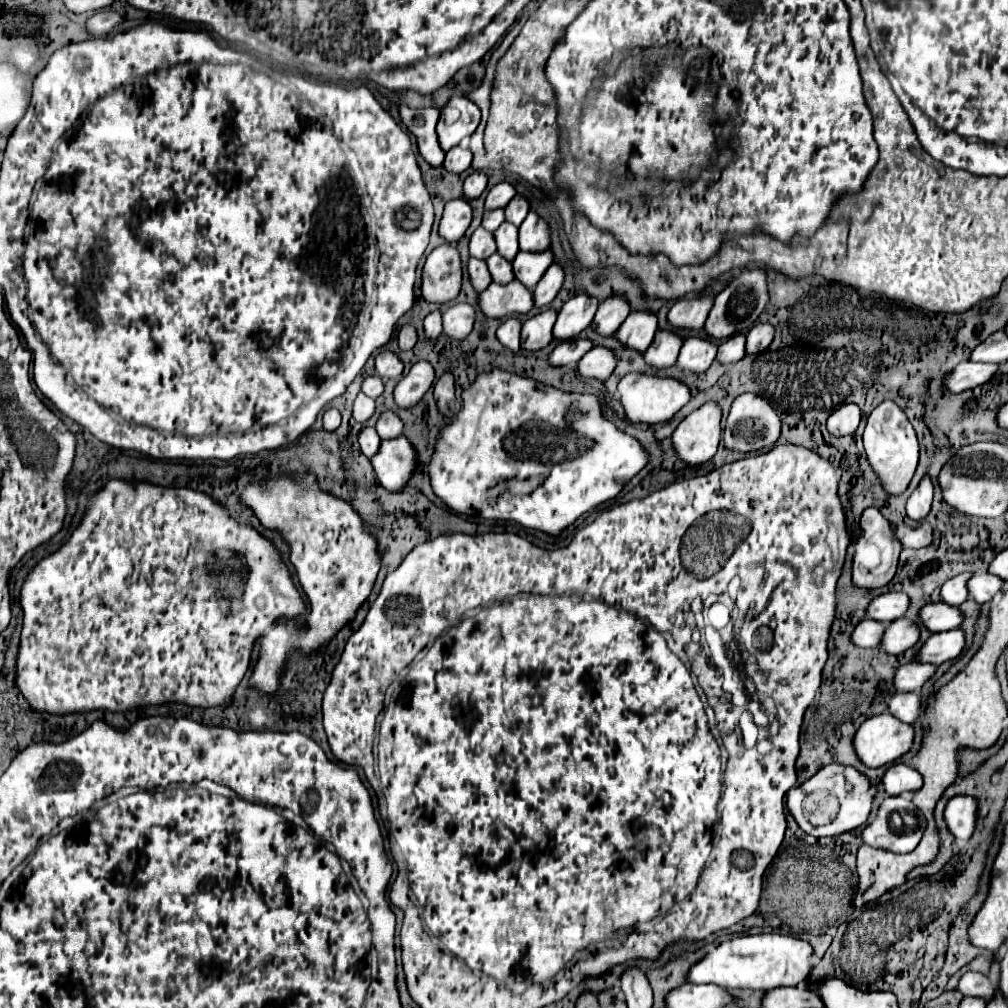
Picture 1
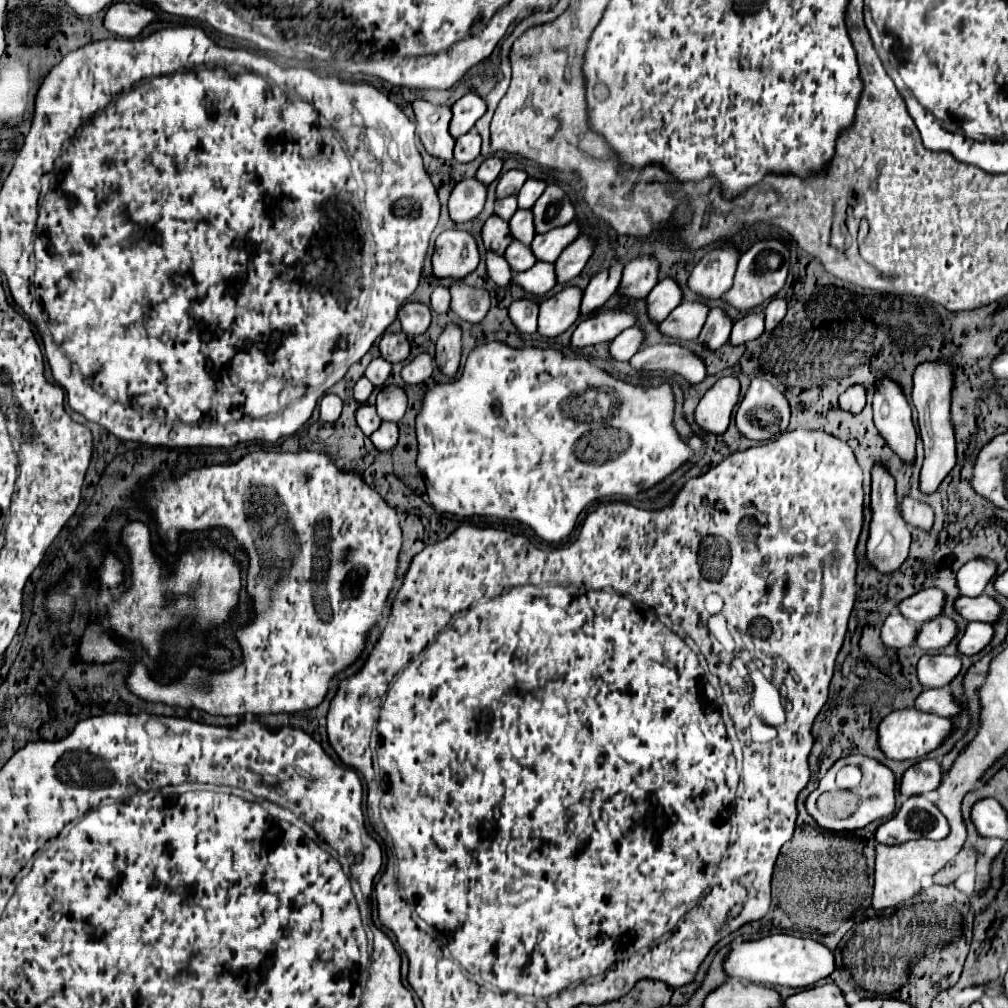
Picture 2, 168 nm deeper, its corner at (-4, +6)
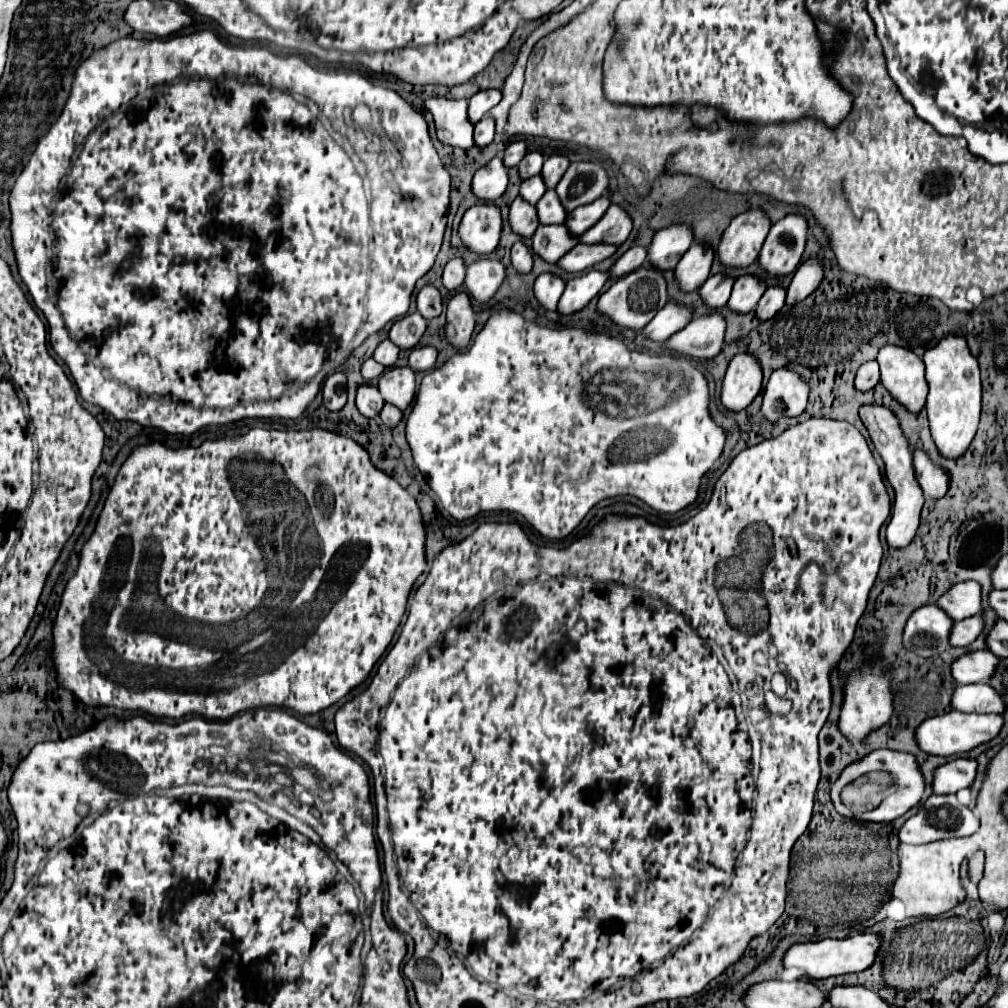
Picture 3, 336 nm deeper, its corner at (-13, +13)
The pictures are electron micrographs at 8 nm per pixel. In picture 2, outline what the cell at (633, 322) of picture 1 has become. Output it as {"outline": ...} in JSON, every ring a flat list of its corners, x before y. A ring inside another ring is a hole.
{"outline":[[673,276,661,278,647,296,647,308,651,310,649,312,651,320,663,322,669,316,669,312,681,304,681,298,683,298,683,290,679,282]]}

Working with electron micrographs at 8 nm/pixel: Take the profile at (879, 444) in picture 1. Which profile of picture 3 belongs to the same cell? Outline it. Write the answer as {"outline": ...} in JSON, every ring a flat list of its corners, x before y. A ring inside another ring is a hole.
{"outline":[[886,345,876,361,880,365,880,383,886,391,910,413,920,413,928,395,922,359,908,349]]}

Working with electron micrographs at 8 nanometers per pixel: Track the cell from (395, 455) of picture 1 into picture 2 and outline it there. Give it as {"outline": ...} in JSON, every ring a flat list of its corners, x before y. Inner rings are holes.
{"outline":[[383,422,383,424,377,428,377,432,373,432,371,442,377,446,377,450,387,452,387,450,391,450,391,448,397,444,397,438,399,438,399,428,397,428,397,424,393,424,393,422]]}

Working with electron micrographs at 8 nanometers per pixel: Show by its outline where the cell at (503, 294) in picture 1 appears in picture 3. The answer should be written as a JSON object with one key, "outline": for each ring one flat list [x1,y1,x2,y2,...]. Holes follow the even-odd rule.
{"outline":[[576,245,566,255,558,259,558,267,566,273,582,273,596,265,598,261,610,257,616,251,616,247,610,245]]}

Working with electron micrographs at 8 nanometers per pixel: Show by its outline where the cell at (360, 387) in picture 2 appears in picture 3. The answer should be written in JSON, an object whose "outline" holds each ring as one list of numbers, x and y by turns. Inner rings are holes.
{"outline":[[366,359,366,361,364,361,364,365,362,365,362,377,364,377,366,381,378,379,382,373,384,373,384,365,378,365,374,359]]}

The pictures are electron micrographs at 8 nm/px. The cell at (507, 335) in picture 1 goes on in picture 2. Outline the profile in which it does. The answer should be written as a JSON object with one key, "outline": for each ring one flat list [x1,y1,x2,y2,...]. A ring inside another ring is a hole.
{"outline":[[535,298,515,300,509,308,509,316,513,324,523,334,533,334,537,330,537,314,539,314,539,302]]}

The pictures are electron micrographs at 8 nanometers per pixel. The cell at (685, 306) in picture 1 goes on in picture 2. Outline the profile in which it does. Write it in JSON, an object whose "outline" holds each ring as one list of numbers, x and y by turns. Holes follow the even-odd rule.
{"outline":[[735,244,707,252,693,268,689,288,701,298,721,298,733,286,739,256]]}

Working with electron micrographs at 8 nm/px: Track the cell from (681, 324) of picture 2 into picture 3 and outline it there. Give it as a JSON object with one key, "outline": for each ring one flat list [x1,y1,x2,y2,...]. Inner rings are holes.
{"outline":[[724,273,710,275,706,279,706,283,702,283,702,287,700,287,700,299,710,309,722,309,730,297,732,283,734,283,734,279,726,277]]}

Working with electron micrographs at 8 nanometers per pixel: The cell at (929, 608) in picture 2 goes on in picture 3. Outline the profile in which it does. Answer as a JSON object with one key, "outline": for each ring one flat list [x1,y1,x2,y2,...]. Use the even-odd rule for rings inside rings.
{"outline":[[976,581,956,583,936,603,956,621,970,617,970,615,980,615,982,613,980,585]]}

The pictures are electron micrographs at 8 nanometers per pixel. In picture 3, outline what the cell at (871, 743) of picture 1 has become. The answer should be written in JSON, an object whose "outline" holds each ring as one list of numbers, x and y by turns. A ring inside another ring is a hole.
{"outline":[[950,711,950,713,942,713,942,715,934,715,928,717,926,721,922,721,916,729,914,729,914,739,918,743,918,747,924,753,930,755,954,755,954,753,962,753,962,751,970,751,972,747,986,743,990,739,994,739,998,735,1002,727,1002,715,998,713,960,713,960,711]]}

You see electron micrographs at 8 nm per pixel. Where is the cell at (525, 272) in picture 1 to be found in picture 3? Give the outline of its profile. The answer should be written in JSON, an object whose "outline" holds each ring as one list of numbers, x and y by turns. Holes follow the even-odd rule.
{"outline":[[600,197,600,199,596,199,594,203,588,203,588,205,582,205,582,207,574,209,574,211,566,217,566,221,564,221,564,225,566,225,568,231,570,231,570,235,572,235,572,237,580,237,584,231,588,231,594,223,600,221,600,217,606,213,608,205,610,205,608,197]]}

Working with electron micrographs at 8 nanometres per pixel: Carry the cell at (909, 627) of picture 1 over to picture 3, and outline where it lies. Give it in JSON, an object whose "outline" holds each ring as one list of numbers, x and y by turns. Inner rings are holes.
{"outline":[[966,617,962,621,956,621,952,625,952,631,950,631,950,645,952,647,966,647,970,645,982,631,982,625,984,621,980,617]]}

